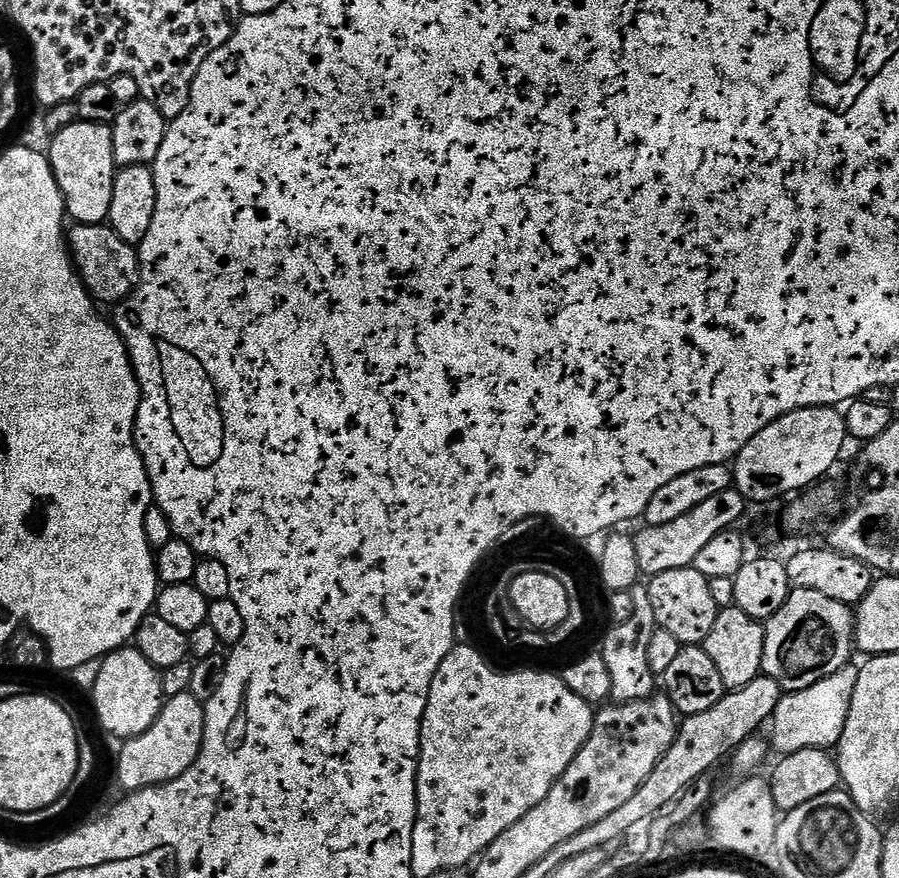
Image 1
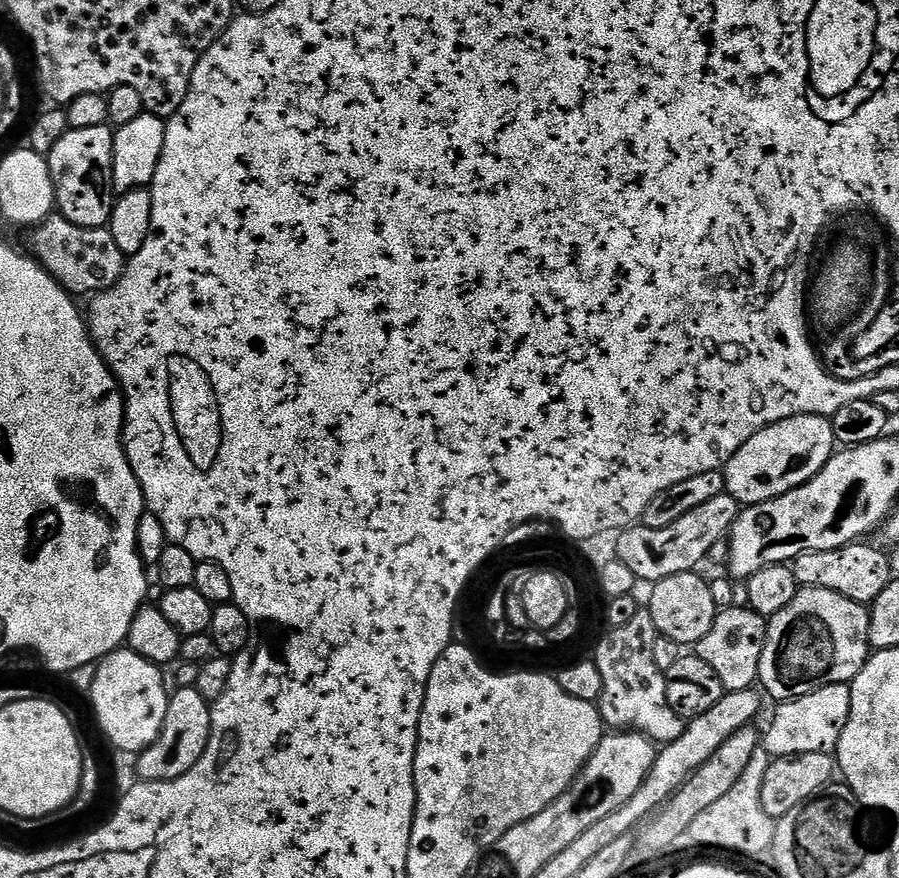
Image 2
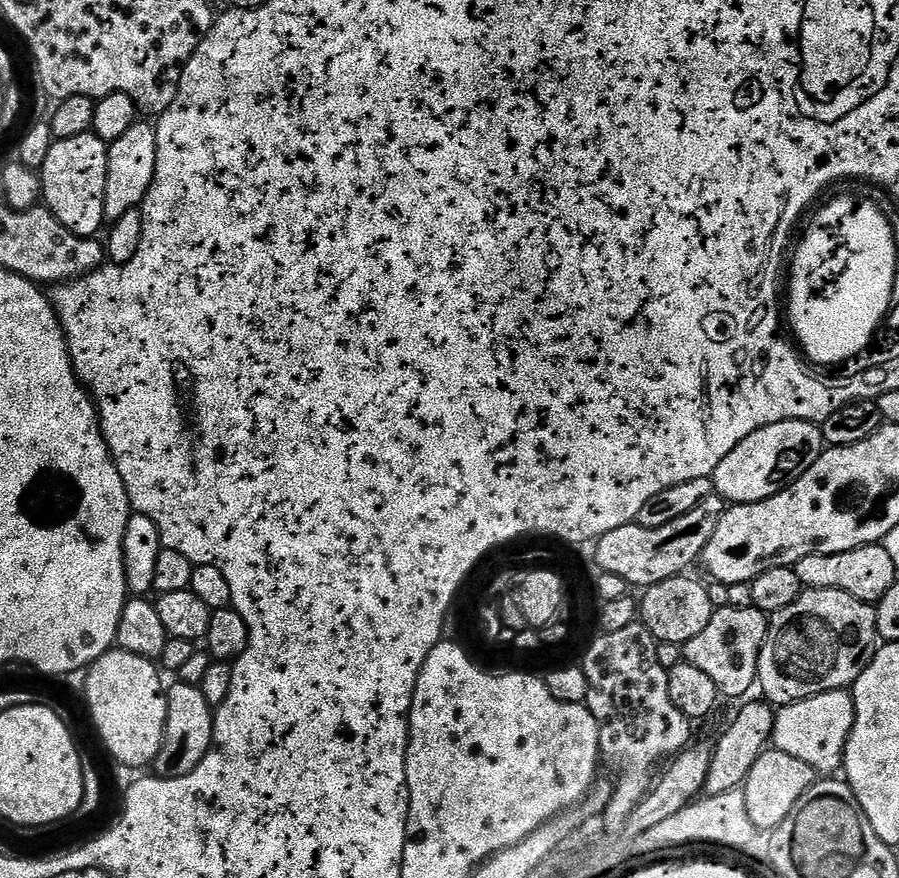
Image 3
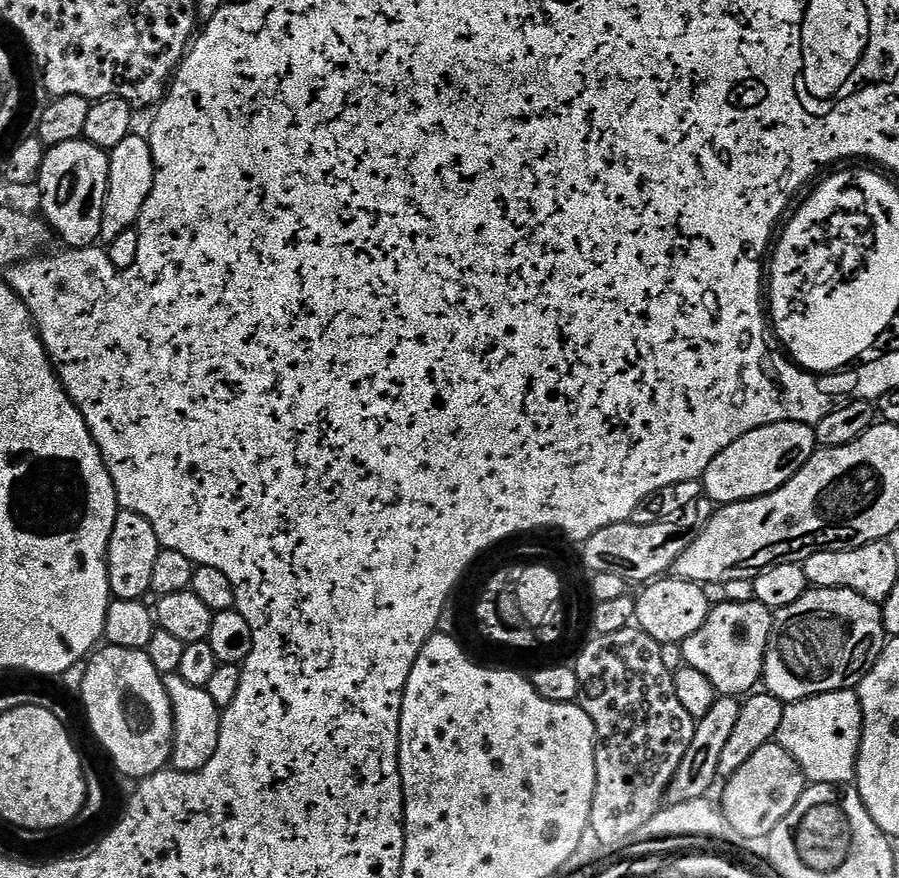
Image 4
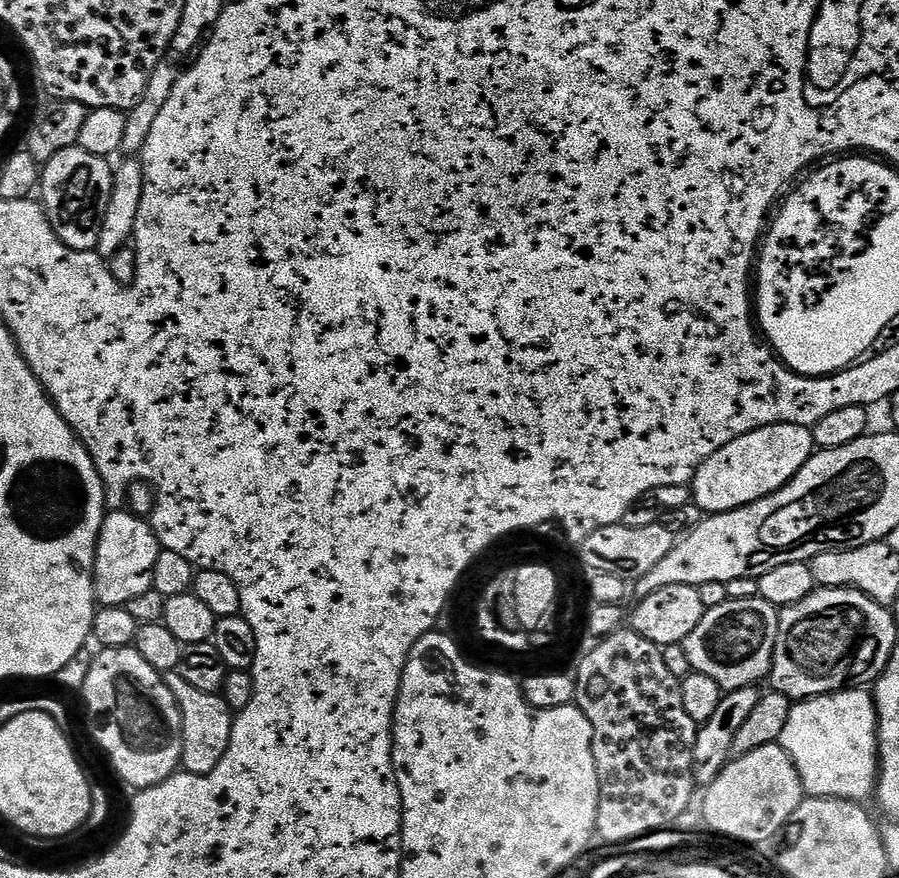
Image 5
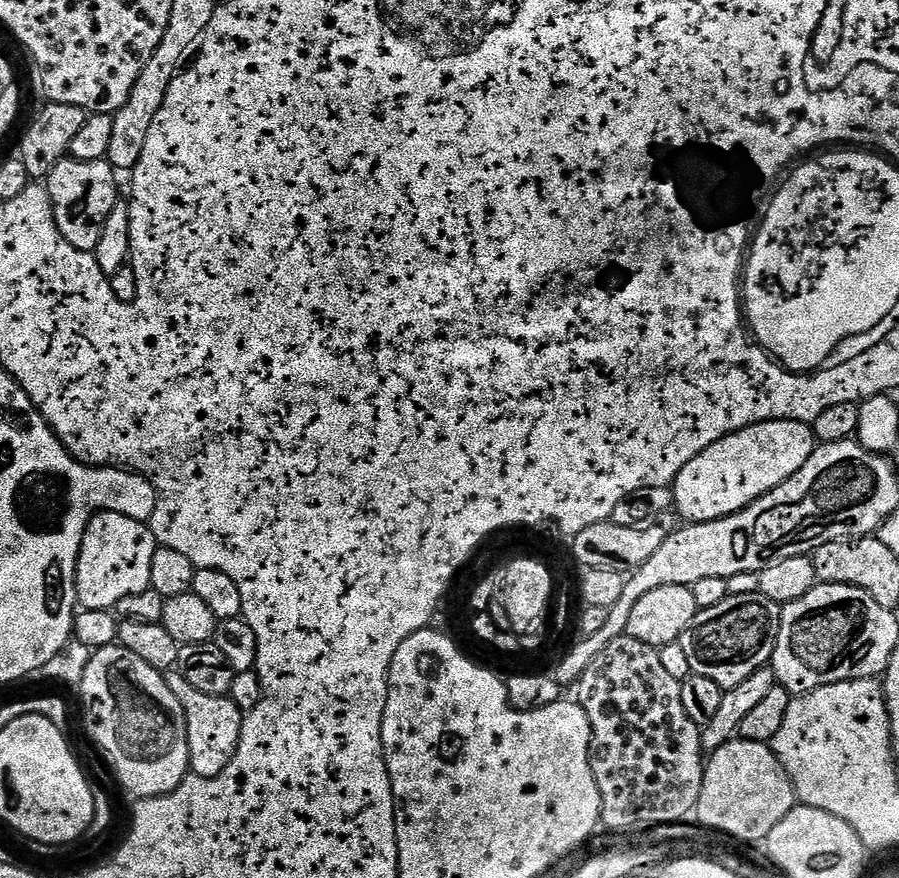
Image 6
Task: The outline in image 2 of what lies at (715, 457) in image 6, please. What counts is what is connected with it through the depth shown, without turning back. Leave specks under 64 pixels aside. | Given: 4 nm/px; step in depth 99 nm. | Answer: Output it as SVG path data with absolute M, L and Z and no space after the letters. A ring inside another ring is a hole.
M795 416L767 424L728 459L722 469L724 487L741 506L773 500L814 478L837 448L827 416Z

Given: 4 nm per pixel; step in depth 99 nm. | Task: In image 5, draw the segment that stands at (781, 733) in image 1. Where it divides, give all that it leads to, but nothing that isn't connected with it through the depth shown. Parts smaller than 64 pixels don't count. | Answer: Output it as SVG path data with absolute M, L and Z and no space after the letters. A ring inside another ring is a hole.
M845 688L843 692L831 692L828 696L814 696L810 700L801 700L793 703L790 710L790 719L782 730L782 738L778 742L790 754L798 774L802 778L802 786L809 797L833 796L839 800L854 800L864 802L867 796L871 797L876 791L876 781L878 779L878 749L876 747L876 701L871 691L864 688Z

